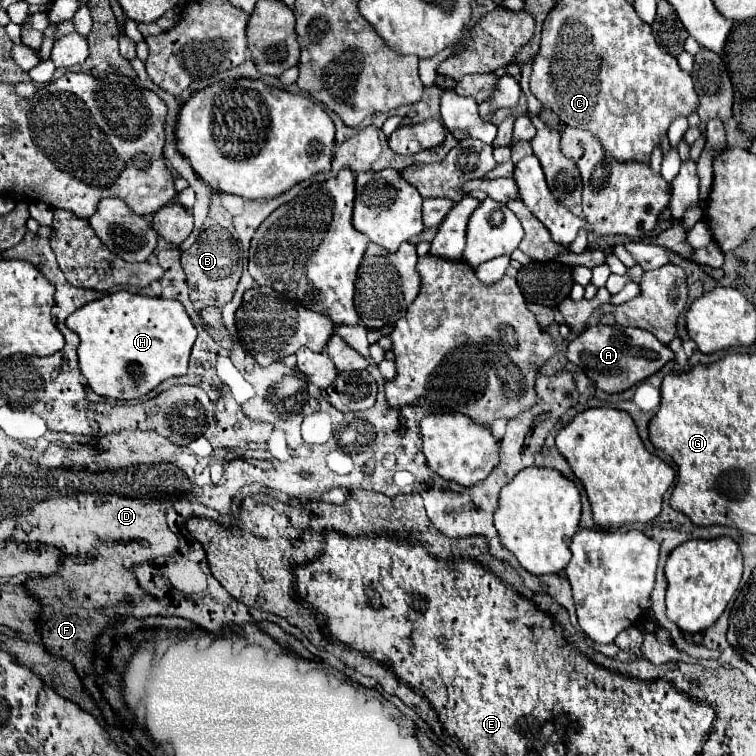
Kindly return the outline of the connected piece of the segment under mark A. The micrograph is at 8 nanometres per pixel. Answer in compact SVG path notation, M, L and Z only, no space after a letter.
M599 324L585 328L577 338L569 342L567 358L579 366L597 388L613 394L623 392L659 372L673 358L673 352L647 330Z

